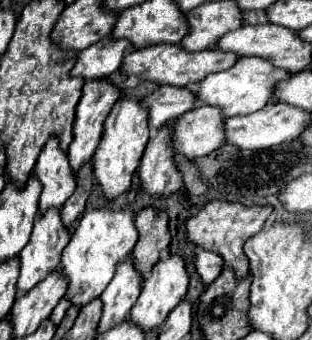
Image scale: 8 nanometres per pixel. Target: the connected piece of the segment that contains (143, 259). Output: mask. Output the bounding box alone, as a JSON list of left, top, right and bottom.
[133,206,171,276]

